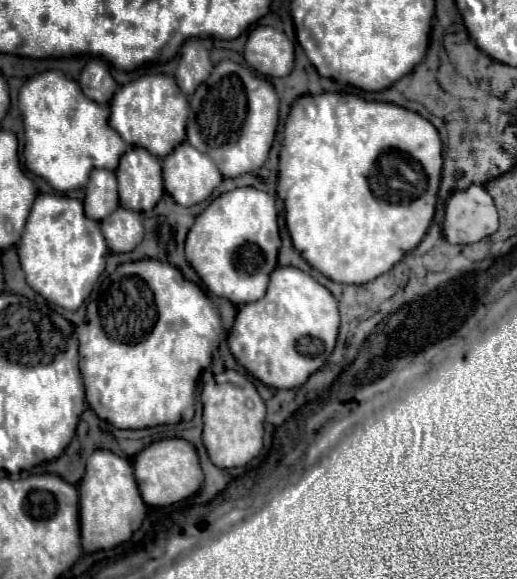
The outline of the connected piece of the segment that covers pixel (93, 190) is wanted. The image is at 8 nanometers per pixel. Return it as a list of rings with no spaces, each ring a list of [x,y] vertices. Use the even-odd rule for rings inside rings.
[[[93,169],[85,189],[85,215],[101,221],[119,207],[115,173],[107,169]]]

